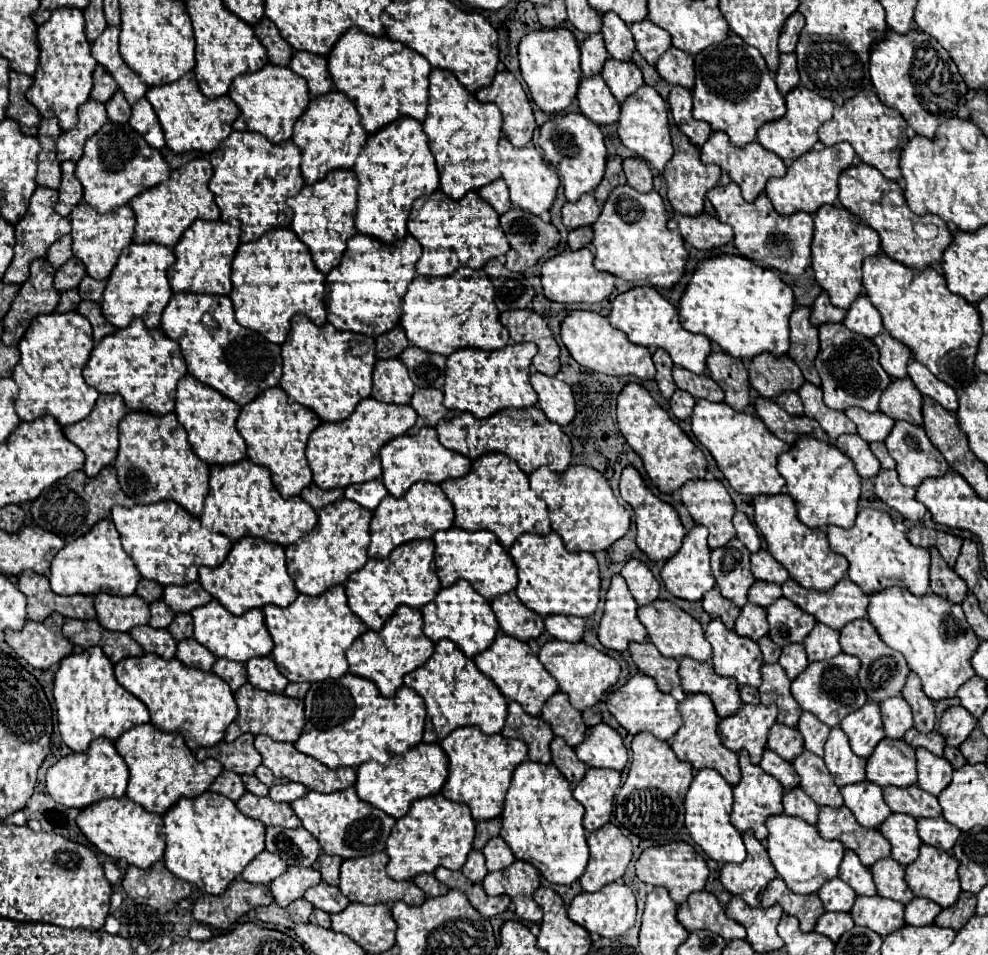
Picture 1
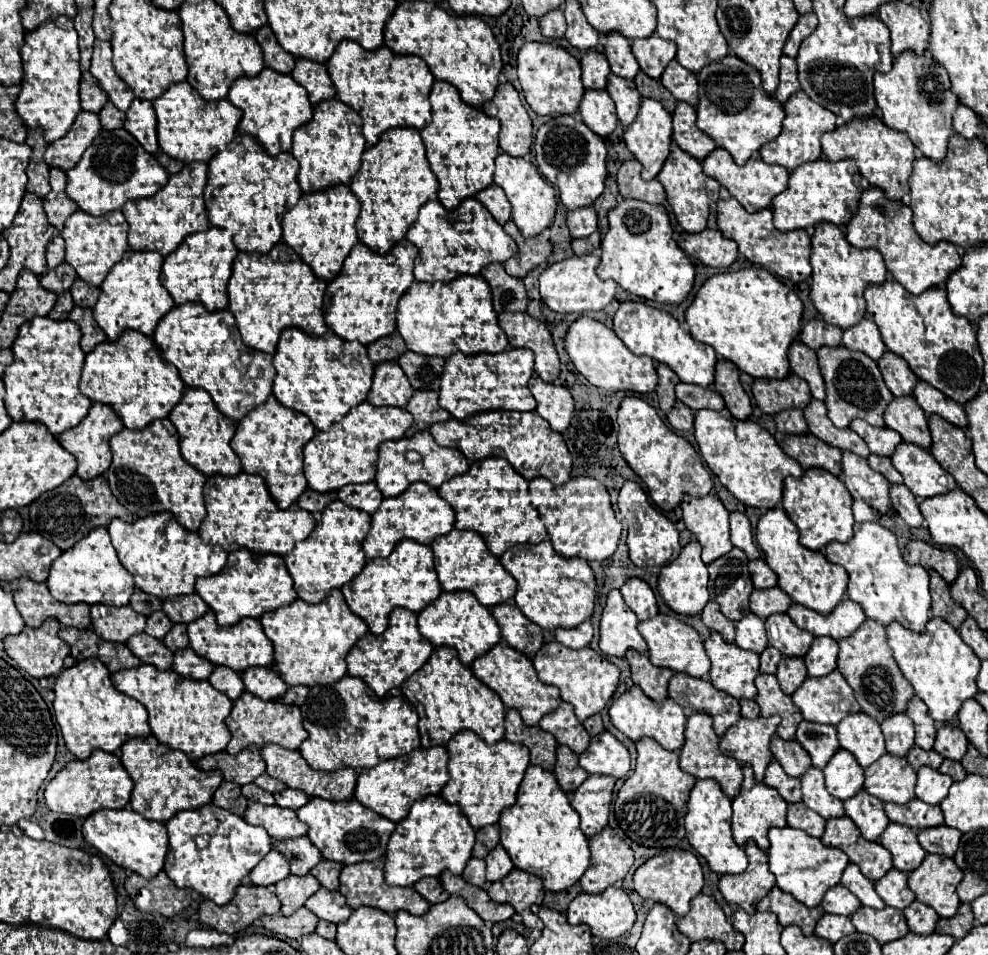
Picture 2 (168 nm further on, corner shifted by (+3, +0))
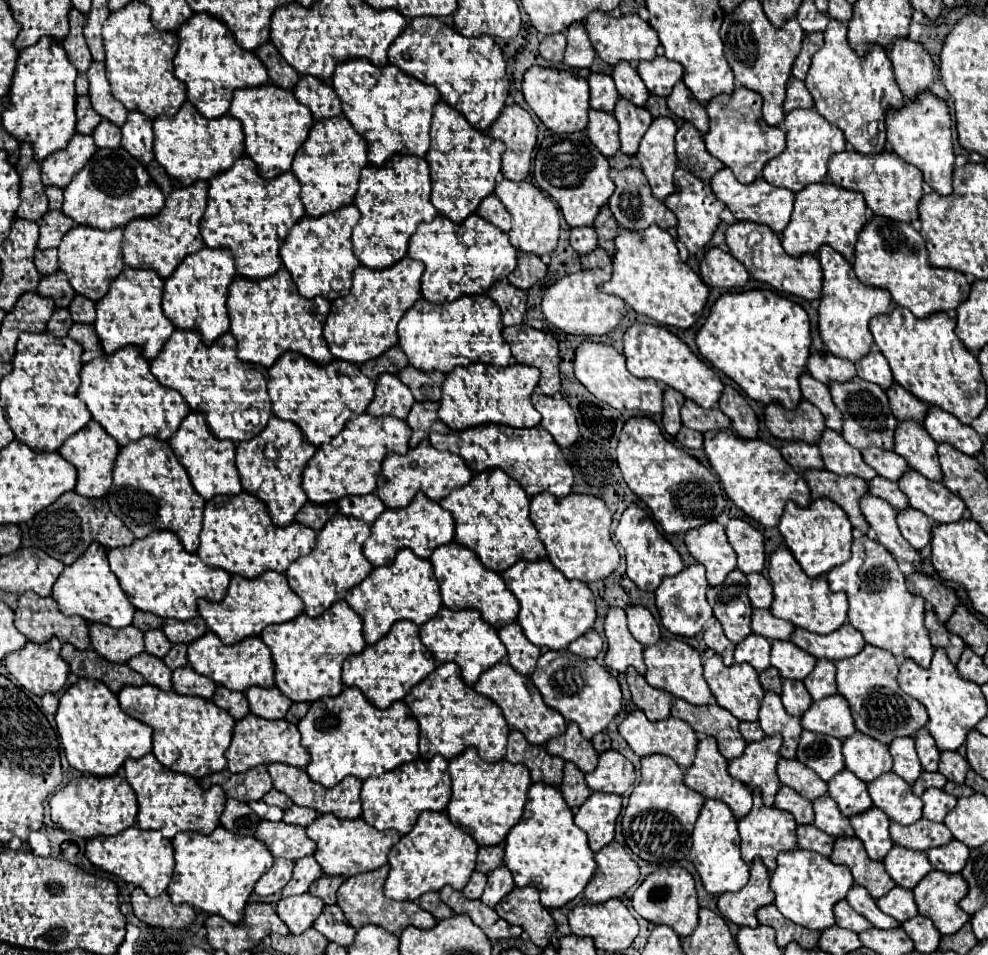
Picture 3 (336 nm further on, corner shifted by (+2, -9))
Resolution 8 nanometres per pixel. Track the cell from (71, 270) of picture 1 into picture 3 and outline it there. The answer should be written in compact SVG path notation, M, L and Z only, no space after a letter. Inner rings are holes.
M62 271L46 275L40 281L42 283L38 285L38 295L54 299L56 307L68 307L70 301L74 299L74 295L76 295L72 285L68 283L68 279L66 279L66 275Z

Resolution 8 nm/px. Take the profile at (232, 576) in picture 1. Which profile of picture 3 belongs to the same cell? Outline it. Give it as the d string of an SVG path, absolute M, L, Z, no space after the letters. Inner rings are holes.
M268 571L254 579L242 579L238 575L232 575L228 593L222 601L198 601L198 613L206 621L208 629L214 631L224 645L234 645L242 641L244 637L260 635L262 629L270 623L286 623L298 617L304 611L304 605L300 597L292 593L288 587L284 573Z

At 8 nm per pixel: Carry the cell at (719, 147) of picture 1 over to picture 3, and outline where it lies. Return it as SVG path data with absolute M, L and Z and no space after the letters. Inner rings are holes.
M722 167L718 173L714 173L710 187L716 193L716 197L726 203L726 207L732 211L732 215L738 221L762 223L762 225L768 225L776 233L780 233L790 221L790 213L792 213L792 205L794 205L794 193L790 193L790 189L770 185L766 179L756 179L750 185L742 185L736 181L732 169L726 169L726 167Z

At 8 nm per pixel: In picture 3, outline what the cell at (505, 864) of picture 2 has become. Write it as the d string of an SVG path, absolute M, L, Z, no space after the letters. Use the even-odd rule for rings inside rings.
M500 865L498 869L488 873L488 885L486 885L486 889L484 889L480 899L488 907L496 907L496 903L500 899L504 899L512 889L514 889L514 879L512 879L510 869L506 865Z

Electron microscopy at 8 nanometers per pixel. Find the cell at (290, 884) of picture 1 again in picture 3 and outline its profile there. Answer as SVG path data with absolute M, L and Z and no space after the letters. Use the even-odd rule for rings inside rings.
M302 893L302 895L294 895L294 897L282 897L276 905L276 911L280 915L280 919L288 925L290 933L298 935L304 933L308 927L312 927L314 919L320 915L324 903L322 899L310 895L310 893Z

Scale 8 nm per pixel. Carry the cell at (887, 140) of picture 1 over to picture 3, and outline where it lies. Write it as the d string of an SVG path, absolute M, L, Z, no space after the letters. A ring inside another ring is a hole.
M856 149L834 153L834 157L830 157L828 161L828 177L834 185L860 191L866 199L866 205L882 217L890 217L896 221L918 219L918 201L924 195L922 173L918 167L902 163L902 159L890 149L884 149L882 153L874 153L870 157L858 153Z

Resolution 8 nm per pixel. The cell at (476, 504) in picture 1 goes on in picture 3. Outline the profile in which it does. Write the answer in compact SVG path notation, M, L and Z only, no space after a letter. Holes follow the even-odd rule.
M488 469L476 473L468 485L444 497L440 505L448 509L454 517L456 543L470 547L478 555L482 565L490 571L502 573L520 559L538 561L546 557L536 527L528 517L530 499L518 485L518 481L508 477L502 469Z

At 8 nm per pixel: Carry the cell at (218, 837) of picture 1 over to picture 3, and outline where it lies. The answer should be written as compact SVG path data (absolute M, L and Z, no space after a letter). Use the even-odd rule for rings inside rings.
M222 825L210 835L196 831L178 833L172 839L174 847L174 875L168 885L168 895L172 903L188 903L206 913L224 917L230 923L240 923L244 915L244 905L254 891L256 881L272 867L272 853L256 837L242 837L230 833Z

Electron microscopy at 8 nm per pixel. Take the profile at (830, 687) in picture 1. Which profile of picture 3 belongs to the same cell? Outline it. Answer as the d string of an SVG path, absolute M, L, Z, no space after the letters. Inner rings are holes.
M840 693L814 701L802 715L802 727L838 739L846 739L856 731L854 719L850 717L850 705L846 705L846 699Z

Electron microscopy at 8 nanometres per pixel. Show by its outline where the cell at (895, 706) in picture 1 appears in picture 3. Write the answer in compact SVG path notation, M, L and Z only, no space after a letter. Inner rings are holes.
M896 737L890 743L890 753L894 759L892 771L912 785L922 771L920 759L918 759L916 749L914 749L914 739L912 737Z

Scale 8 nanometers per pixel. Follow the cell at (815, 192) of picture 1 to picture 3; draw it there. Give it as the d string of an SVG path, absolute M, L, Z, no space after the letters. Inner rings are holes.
M814 183L806 185L802 193L796 193L794 211L790 223L782 231L782 247L786 253L798 257L802 253L816 253L820 245L830 245L838 253L842 253L848 261L854 259L854 245L858 241L858 233L862 231L866 217L866 201L862 193L854 193L850 189L842 189L834 183Z

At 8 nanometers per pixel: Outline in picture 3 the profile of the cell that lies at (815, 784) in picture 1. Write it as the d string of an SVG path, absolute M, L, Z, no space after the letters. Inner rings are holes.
M822 795L814 799L812 805L814 805L814 825L818 829L822 829L824 833L832 837L852 837L854 835L848 823L848 817L840 813L834 799L830 799L828 795Z

